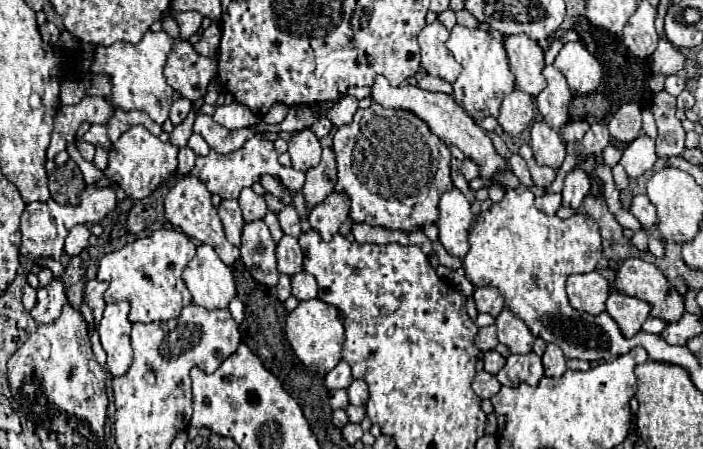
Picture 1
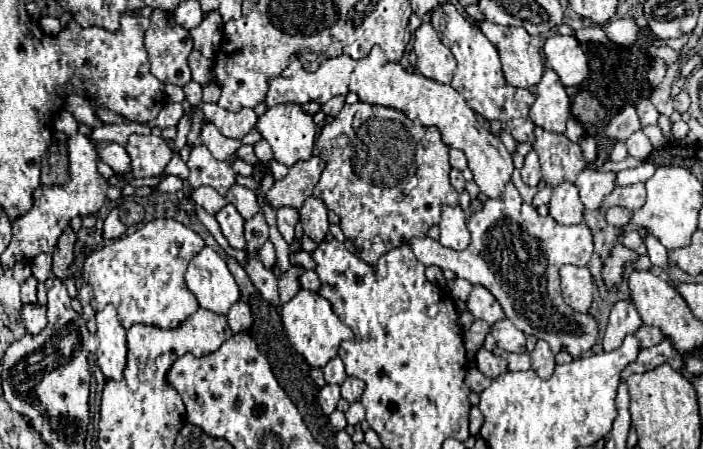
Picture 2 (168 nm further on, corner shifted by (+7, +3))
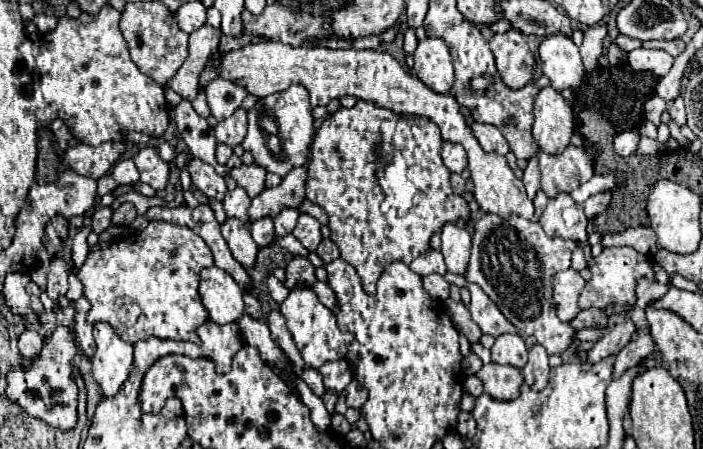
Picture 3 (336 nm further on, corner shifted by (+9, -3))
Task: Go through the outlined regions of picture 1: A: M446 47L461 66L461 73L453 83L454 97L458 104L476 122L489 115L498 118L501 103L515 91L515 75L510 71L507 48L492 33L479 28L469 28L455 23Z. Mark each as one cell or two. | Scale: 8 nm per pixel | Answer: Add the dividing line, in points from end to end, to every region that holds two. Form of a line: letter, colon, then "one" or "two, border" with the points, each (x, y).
A: one

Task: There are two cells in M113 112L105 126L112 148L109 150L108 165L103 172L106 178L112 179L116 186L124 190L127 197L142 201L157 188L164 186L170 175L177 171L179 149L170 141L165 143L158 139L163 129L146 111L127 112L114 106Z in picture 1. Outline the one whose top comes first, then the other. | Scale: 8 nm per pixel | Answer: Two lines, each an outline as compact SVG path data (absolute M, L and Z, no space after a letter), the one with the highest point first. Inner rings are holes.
M114 106L113 112L110 121L107 121L105 126L110 142L117 141L120 135L126 132L126 130L129 130L130 127L133 127L133 125L143 125L155 137L159 137L163 132L160 124L155 123L146 111L135 110L133 112L127 112L120 109L120 107Z
M133 125L122 133L117 141L112 142L109 159L104 175L120 186L126 196L135 200L144 200L161 186L164 186L170 175L177 171L179 153L178 147L170 141L165 143L159 137L152 135L143 125Z

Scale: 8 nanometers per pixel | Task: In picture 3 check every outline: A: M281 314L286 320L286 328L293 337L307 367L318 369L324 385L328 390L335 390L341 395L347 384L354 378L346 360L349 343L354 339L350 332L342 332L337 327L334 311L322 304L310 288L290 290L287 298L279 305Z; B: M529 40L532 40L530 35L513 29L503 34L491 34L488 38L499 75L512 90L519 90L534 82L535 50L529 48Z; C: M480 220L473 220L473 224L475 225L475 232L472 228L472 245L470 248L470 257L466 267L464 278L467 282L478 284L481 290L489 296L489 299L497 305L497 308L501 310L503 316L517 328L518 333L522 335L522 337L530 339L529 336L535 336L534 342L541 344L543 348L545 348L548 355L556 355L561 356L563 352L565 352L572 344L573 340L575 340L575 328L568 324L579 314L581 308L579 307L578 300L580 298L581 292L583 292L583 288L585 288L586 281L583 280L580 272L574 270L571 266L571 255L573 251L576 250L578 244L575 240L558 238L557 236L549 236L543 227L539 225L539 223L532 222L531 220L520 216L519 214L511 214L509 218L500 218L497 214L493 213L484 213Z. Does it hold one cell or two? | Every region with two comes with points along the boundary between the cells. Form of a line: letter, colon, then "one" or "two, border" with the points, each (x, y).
A: two, border (345, 357), (325, 361), (317, 368)
B: one
C: two, border (569, 267), (561, 269), (552, 278), (552, 301), (556, 315), (568, 322)

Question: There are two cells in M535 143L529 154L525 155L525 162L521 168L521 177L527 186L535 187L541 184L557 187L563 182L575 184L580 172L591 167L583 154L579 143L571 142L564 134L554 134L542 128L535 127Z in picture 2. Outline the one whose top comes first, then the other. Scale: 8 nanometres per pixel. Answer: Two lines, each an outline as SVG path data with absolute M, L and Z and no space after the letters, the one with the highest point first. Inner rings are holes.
M535 127L533 149L538 154L542 184L557 187L563 182L575 184L580 172L591 167L579 143L571 142L564 134L554 134Z
M531 150L525 155L525 162L521 168L521 177L527 186L535 187L542 184L542 170L538 160L538 154Z

